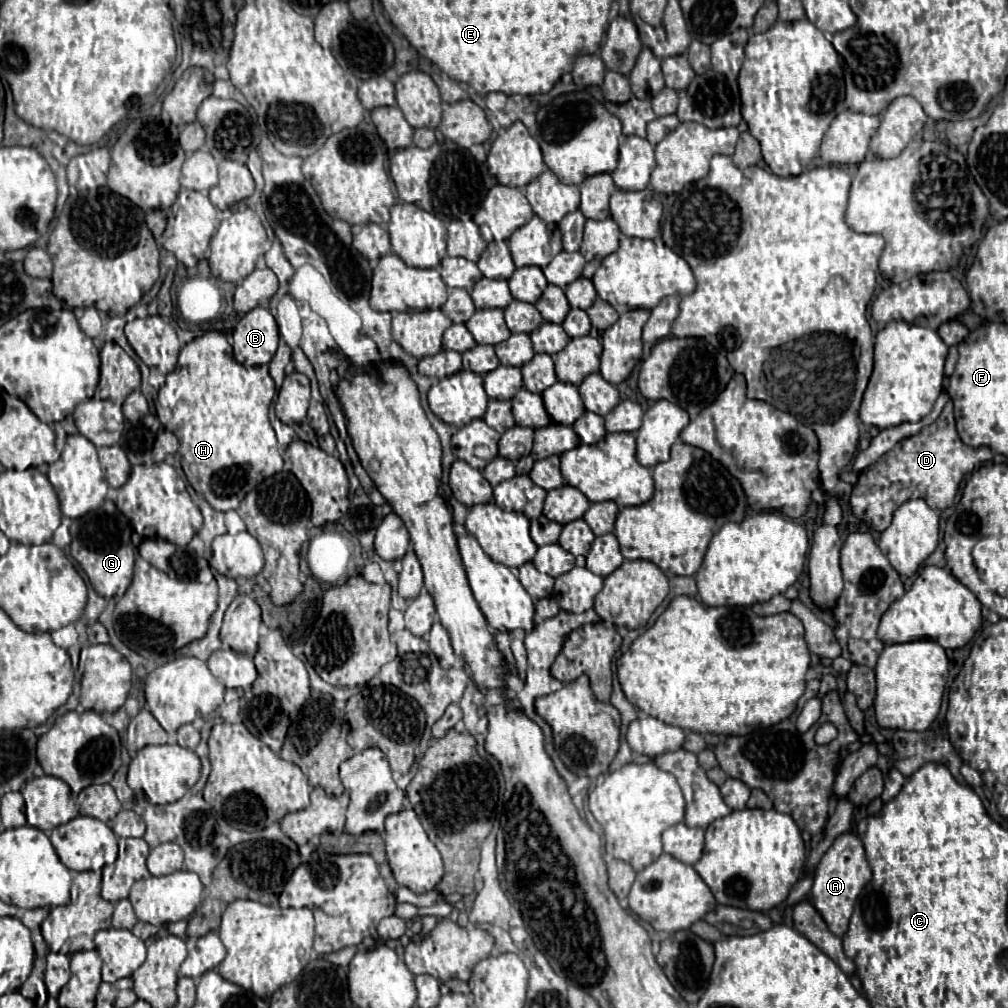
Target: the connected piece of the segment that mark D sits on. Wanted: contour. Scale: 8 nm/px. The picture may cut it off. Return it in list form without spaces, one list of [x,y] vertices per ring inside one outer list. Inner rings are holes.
[[[947,403],[935,423],[923,427],[917,435],[899,441],[877,463],[859,473],[859,481],[849,499],[851,509],[873,533],[885,531],[891,525],[893,511],[907,499],[921,497],[931,509],[943,511],[953,505],[961,479],[989,459],[993,459],[989,447],[975,449],[959,439],[953,419],[953,403]]]

